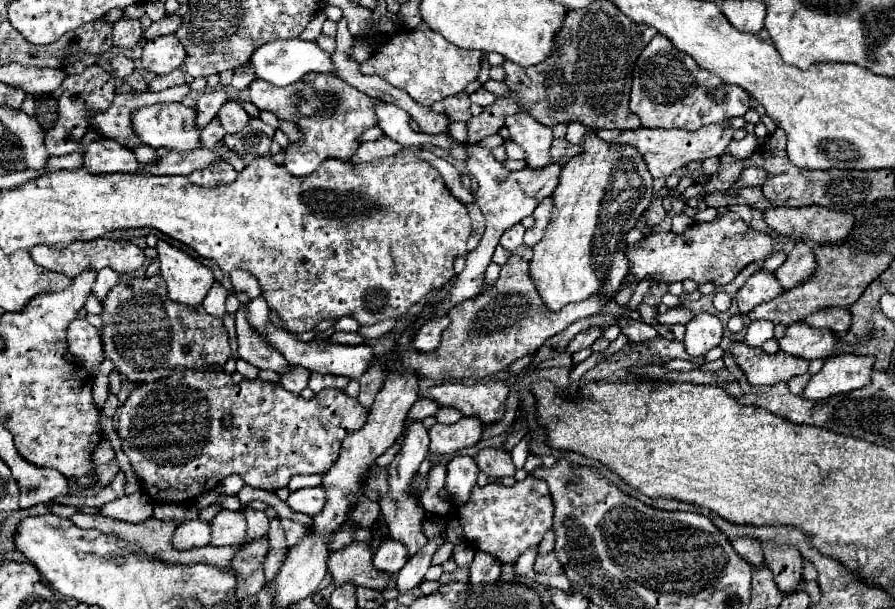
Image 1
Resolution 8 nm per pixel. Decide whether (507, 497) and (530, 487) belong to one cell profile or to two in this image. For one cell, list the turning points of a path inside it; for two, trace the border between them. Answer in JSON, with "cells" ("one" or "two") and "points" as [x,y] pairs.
{"cells":"one","points":[[517,492]]}

